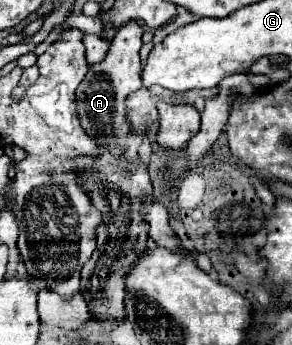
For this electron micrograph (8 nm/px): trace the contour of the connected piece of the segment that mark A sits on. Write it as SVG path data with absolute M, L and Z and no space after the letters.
M132 20L124 26L120 26L112 44L110 44L106 58L100 64L90 66L86 78L82 80L82 84L76 90L78 118L82 122L82 128L86 130L86 134L90 134L96 140L96 144L100 148L106 148L106 150L122 148L126 136L132 134L130 122L126 118L128 108L124 102L126 102L128 94L142 88L142 80L140 80L142 40L140 38L142 38L142 26L138 22Z

